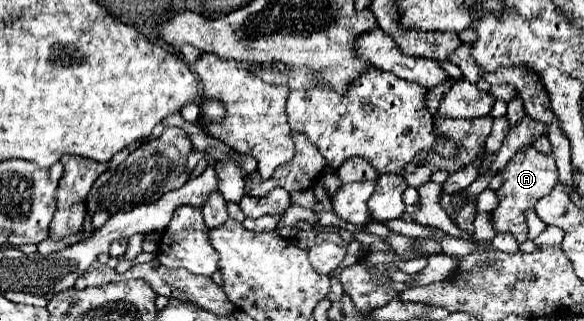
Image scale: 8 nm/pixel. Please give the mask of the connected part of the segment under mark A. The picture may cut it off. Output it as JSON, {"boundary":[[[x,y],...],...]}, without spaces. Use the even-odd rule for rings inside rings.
{"boundary":[[[529,147],[529,149],[521,149],[521,153],[517,153],[509,165],[501,171],[503,175],[503,187],[497,191],[497,197],[501,199],[499,201],[499,207],[491,213],[491,219],[493,219],[493,227],[499,231],[499,233],[505,233],[505,231],[513,231],[515,239],[519,243],[523,243],[527,239],[527,225],[525,225],[525,211],[533,209],[533,205],[545,197],[547,193],[551,193],[555,189],[555,185],[559,183],[557,179],[557,167],[555,167],[555,157],[549,153],[549,155],[543,155],[543,153],[537,153],[537,149]]]}

